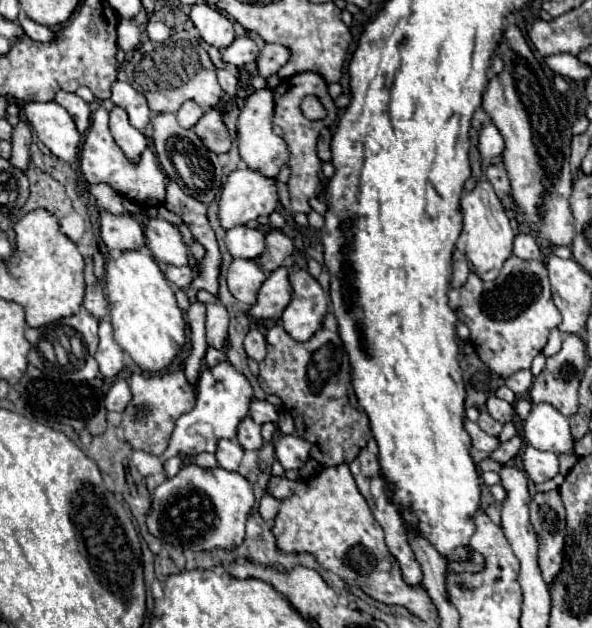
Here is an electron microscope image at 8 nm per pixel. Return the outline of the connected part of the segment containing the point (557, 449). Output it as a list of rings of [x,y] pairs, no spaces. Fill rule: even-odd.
[[[548,403],[532,407],[524,423],[524,439],[540,451],[552,451],[556,455],[574,453],[574,437],[570,433],[568,419]]]

